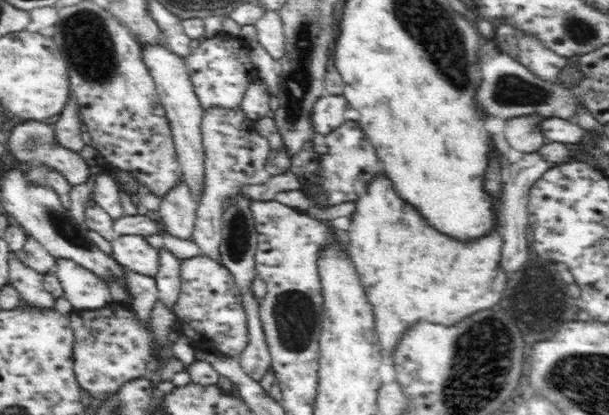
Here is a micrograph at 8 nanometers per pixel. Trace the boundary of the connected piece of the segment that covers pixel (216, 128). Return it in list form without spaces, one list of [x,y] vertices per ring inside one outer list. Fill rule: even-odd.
[[[209,108],[204,110],[201,124],[202,145],[204,146],[204,191],[198,200],[196,222],[192,240],[203,251],[203,256],[212,258],[222,264],[220,246],[222,243],[222,214],[224,204],[231,194],[243,189],[246,180],[255,172],[267,166],[269,152],[272,150],[269,141],[259,135],[255,122],[241,108]]]

